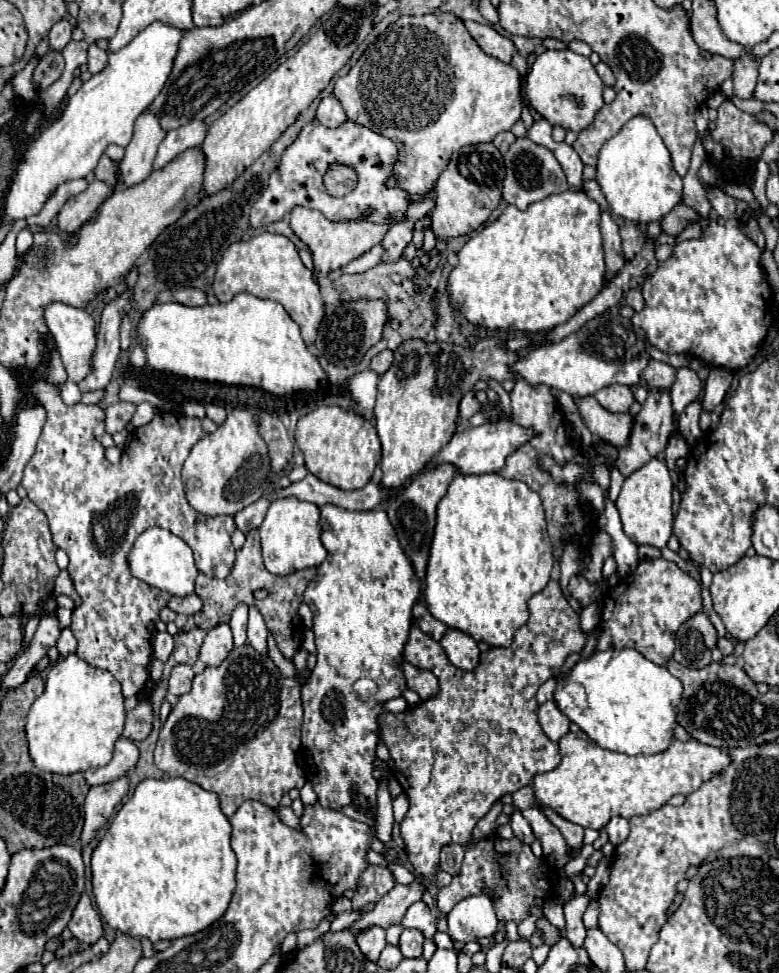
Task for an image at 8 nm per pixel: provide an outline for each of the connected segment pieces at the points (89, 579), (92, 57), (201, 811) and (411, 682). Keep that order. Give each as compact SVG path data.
M38 381L32 387L32 393L40 403L44 403L48 411L48 421L36 445L36 453L24 469L22 485L28 491L28 499L34 501L46 513L54 543L60 549L64 549L70 557L68 573L74 581L76 593L82 599L80 607L76 607L72 613L72 633L78 641L78 657L88 661L92 667L110 671L122 683L124 697L132 697L142 689L142 685L148 679L148 665L152 655L148 625L154 619L158 619L160 609L166 607L168 601L164 591L154 589L148 583L132 577L126 563L126 555L132 543L148 527L166 527L192 547L196 567L200 573L224 579L234 565L234 547L230 543L230 535L236 529L236 525L234 519L228 515L210 517L194 511L184 497L180 469L190 449L204 437L200 419L170 411L158 413L148 425L138 427L134 431L134 437L122 451L120 463L112 465L110 461L106 461L105 448L101 444L105 433L105 413L101 407L82 403L70 407L60 399L58 389L48 385L46 381Z
M90 45L90 49L88 49L88 71L91 74L99 73L106 67L106 61L108 61L108 53L96 45Z
M144 779L134 789L134 795L116 813L108 831L102 835L96 849L92 851L92 887L94 887L94 899L96 899L102 919L116 931L122 931L130 937L148 937L152 943L156 943L160 939L180 939L184 935L198 933L198 931L206 929L208 925L212 925L226 911L232 891L236 887L236 881L234 881L236 855L230 847L230 833L232 833L232 827L230 827L226 815L220 811L220 803L214 793L204 791L186 779Z
M400 661L400 669L404 671L406 687L416 691L420 695L420 699L430 699L430 697L434 697L438 693L438 681L430 671L416 669L414 665L410 665L406 661L404 663Z

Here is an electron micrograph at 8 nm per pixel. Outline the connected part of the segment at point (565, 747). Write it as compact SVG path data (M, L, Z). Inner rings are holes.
M566 733L560 739L562 763L542 775L536 775L532 789L540 805L552 807L564 819L590 829L602 829L614 815L626 819L636 815L648 815L664 807L676 793L690 795L704 781L720 775L730 763L730 751L704 745L696 739L680 741L672 739L668 751L660 755L626 755L606 751L594 741Z

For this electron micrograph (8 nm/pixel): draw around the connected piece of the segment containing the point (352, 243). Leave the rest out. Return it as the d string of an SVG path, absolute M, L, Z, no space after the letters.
M294 207L290 213L290 227L296 237L300 237L308 249L312 251L314 259L314 273L328 275L346 267L352 259L370 251L376 243L380 243L390 229L388 225L374 225L368 221L344 221L344 223L330 223L322 213L316 213L306 207Z

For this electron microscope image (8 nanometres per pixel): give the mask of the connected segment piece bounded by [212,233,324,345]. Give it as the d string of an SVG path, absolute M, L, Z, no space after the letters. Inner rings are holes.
M260 233L248 241L236 241L216 265L216 275L212 283L214 295L218 301L230 301L236 293L250 293L260 299L278 301L292 321L300 327L304 341L310 345L316 339L318 325L324 317L324 303L318 293L318 285L312 279L312 271L308 271L294 247L294 243L276 233Z

